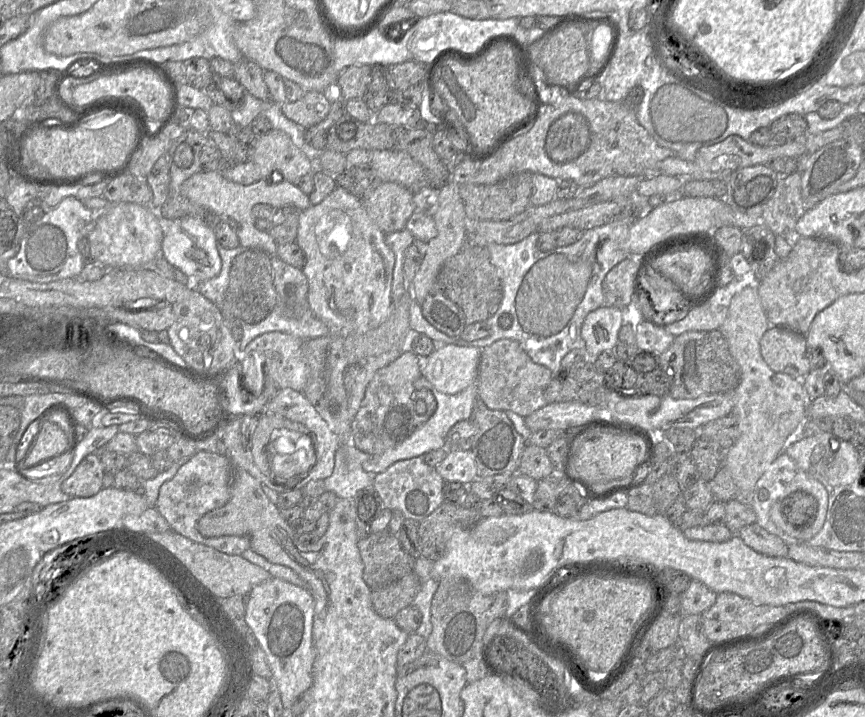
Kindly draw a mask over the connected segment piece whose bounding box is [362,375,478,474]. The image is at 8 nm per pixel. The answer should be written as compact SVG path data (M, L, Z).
M421 375L415 381L414 387L415 389L433 393L437 403L435 412L424 424L417 428L401 443L381 454L374 454L369 460L363 462L362 466L365 471L377 474L385 471L397 461L424 455L425 453L439 448L446 449L447 435L450 429L460 421L471 420L474 403L478 398L477 382L457 394L449 395L438 391L424 376Z

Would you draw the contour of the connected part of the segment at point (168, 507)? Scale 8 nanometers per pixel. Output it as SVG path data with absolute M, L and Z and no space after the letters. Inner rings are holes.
M198 451L179 468L172 479L163 483L155 507L175 532L222 553L241 555L250 548L248 536L205 537L197 530L197 522L204 514L224 506L230 499L231 469L232 463L227 455Z

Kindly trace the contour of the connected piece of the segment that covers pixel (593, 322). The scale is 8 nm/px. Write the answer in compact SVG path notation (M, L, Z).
M603 305L589 313L581 327L581 336L590 358L607 350L614 350L623 325L621 309Z

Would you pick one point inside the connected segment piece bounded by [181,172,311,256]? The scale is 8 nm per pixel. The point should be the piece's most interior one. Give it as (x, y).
(233, 203)

